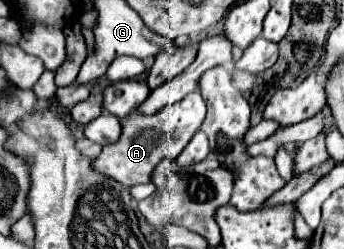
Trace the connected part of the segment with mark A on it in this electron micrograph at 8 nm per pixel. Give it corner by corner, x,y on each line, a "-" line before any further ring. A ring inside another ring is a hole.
199,91
189,93
181,101
163,107
155,115
141,115
135,111
131,117
121,121
121,127
123,127
121,139
115,145
103,147
101,155
91,165
97,173
123,183
125,187
149,183
151,171
155,169
155,165
163,157
177,159
177,155
185,149
189,139
201,129
203,117
205,117
205,101

